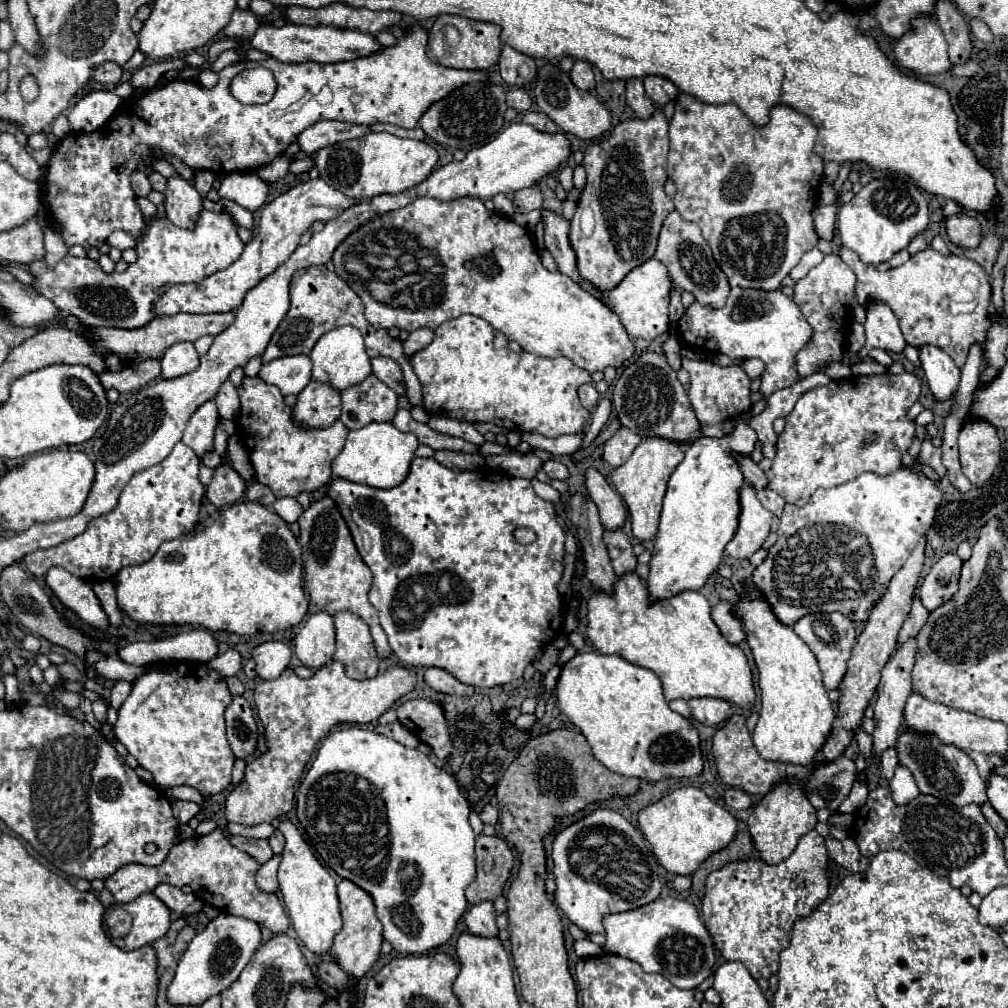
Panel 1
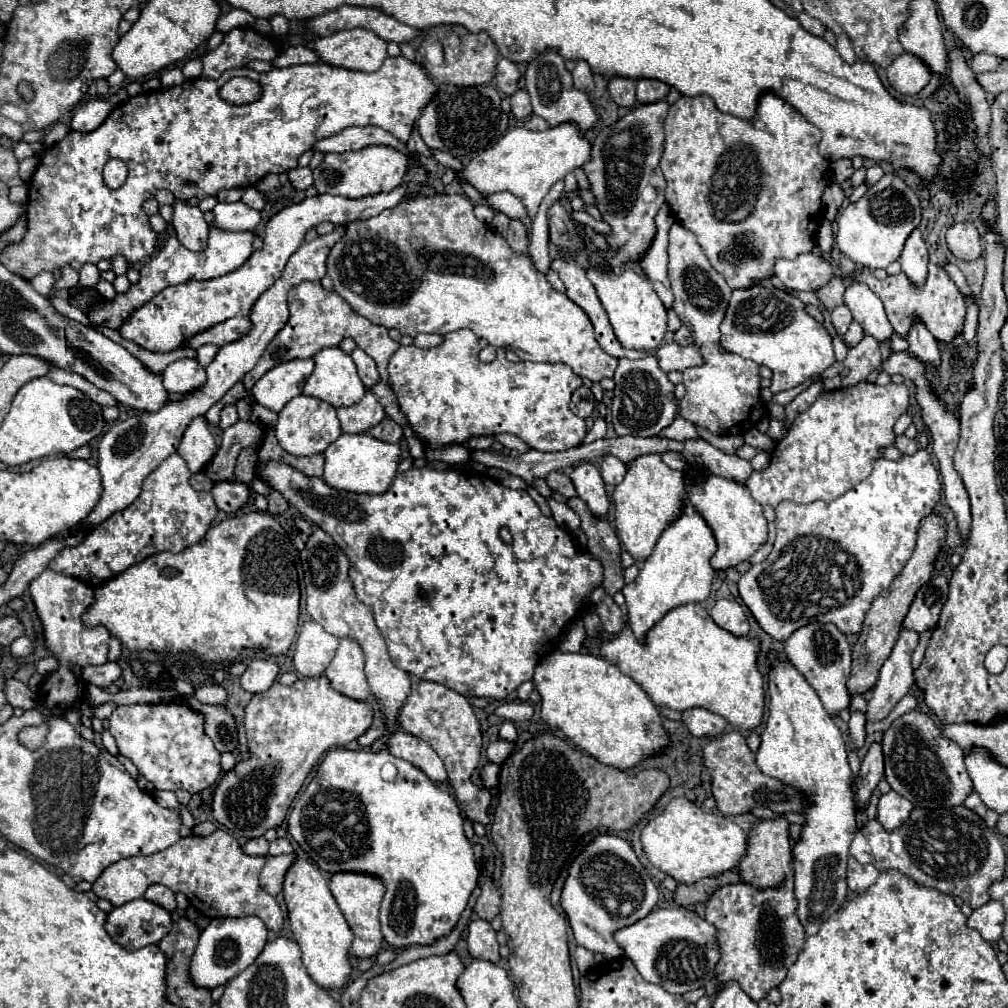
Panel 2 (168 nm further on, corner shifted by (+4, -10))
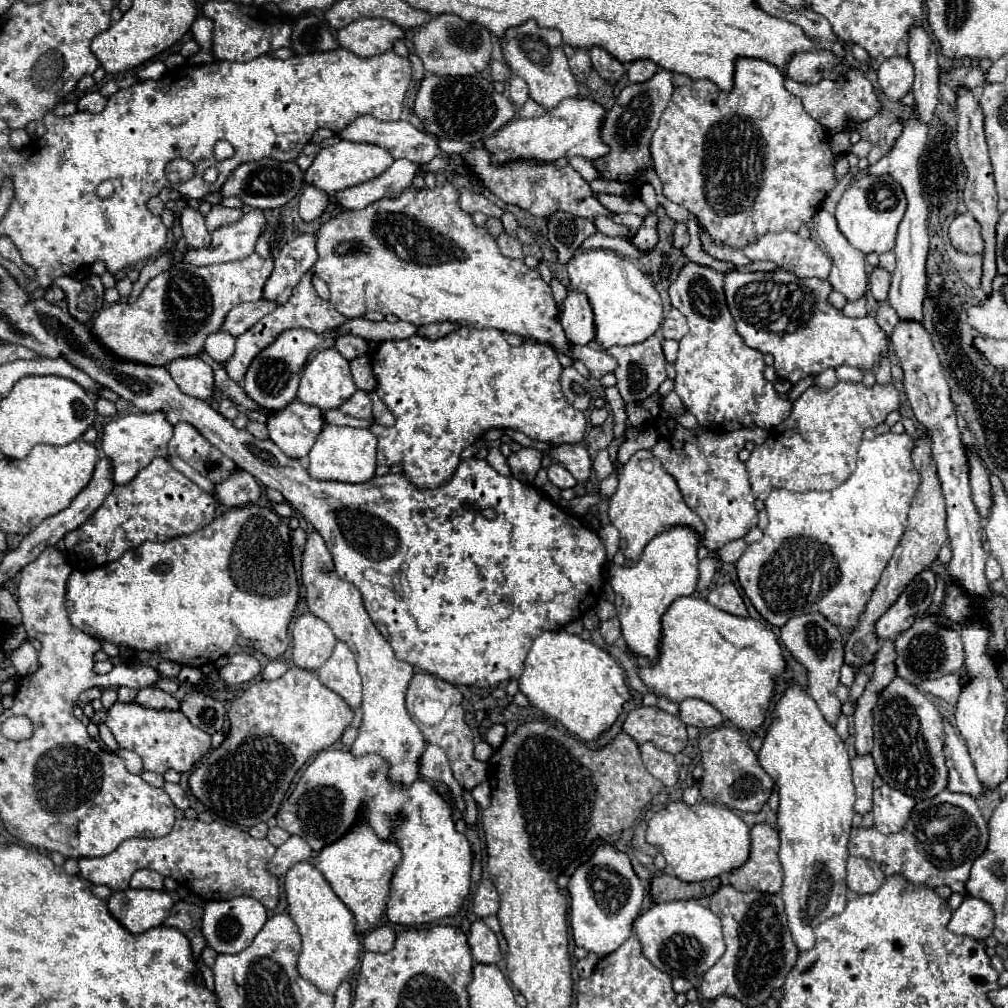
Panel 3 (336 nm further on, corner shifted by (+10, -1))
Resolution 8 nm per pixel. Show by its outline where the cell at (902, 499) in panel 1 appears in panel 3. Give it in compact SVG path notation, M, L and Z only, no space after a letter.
M883 433L871 441L861 441L855 471L833 491L795 493L775 489L769 493L765 499L769 515L765 535L761 541L751 543L735 565L743 591L771 625L783 627L789 617L815 611L837 627L853 629L857 625L879 575L883 573L907 527L907 511L919 487L919 473L911 463L911 449L913 437L907 433Z

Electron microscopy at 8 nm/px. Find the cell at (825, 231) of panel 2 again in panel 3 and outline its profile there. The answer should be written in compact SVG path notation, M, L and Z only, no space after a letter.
M819 209L815 213L815 217L811 219L809 223L811 227L811 239L821 245L821 249L827 253L827 257L831 259L831 273L829 273L829 283L833 285L835 291L843 293L849 301L855 301L859 299L861 295L865 295L867 291L867 273L865 273L865 255L861 251L857 251L849 241L847 237L839 231L837 227L837 219L827 213L825 209Z

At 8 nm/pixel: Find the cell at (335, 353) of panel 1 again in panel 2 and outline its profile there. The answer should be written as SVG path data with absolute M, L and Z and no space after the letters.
M339 346L323 348L313 356L315 370L309 376L303 394L315 396L333 408L357 404L365 396L365 386L357 374L357 366Z

